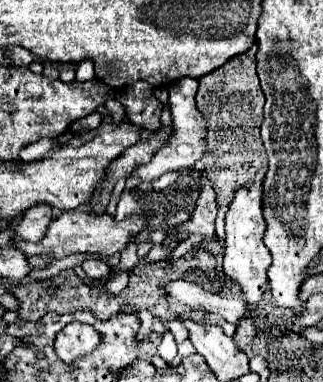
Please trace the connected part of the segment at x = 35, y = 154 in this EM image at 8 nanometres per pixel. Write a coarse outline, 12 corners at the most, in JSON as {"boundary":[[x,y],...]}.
{"boundary":[[40,140],[20,152],[24,164],[44,158],[56,140]]}

